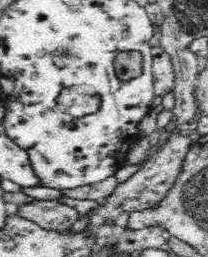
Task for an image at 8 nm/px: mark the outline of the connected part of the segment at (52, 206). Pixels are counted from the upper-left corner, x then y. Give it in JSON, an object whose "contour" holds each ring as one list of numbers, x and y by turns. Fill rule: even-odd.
{"contour":[[34,200,23,204,19,206,17,215,34,220,41,227,54,228,55,231,63,231,80,219,77,209,49,200]]}

